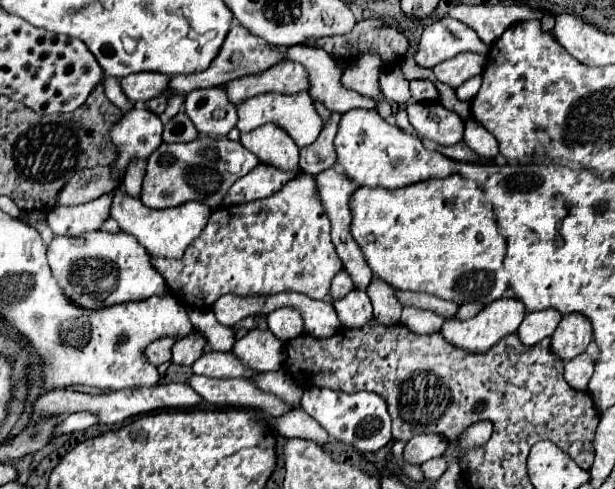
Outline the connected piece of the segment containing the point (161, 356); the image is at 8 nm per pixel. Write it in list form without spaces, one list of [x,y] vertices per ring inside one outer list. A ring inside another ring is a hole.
[[[166,337],[166,339],[158,339],[156,343],[150,343],[144,351],[146,359],[156,367],[170,361],[170,349],[172,349],[174,341],[176,341],[174,337]]]

